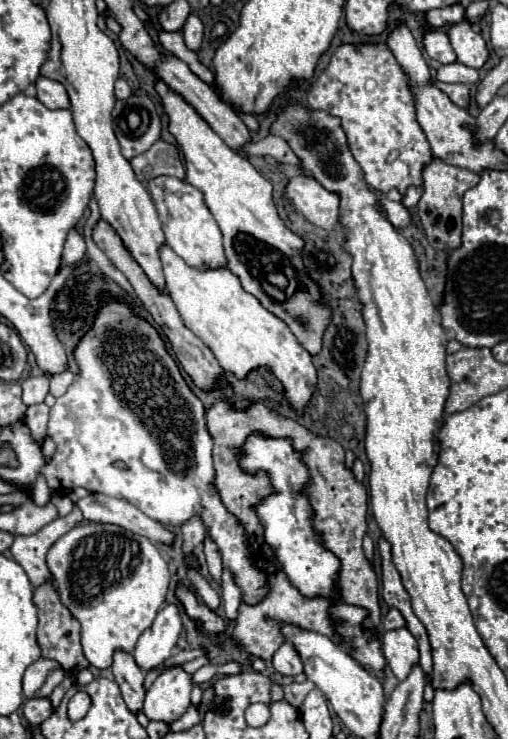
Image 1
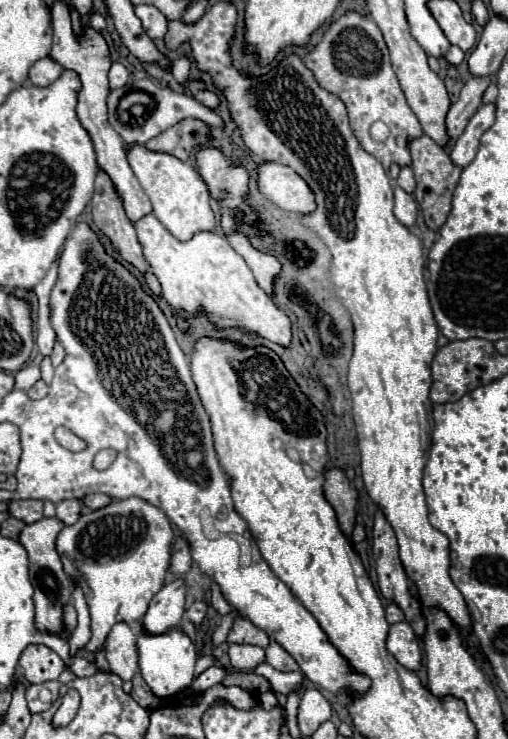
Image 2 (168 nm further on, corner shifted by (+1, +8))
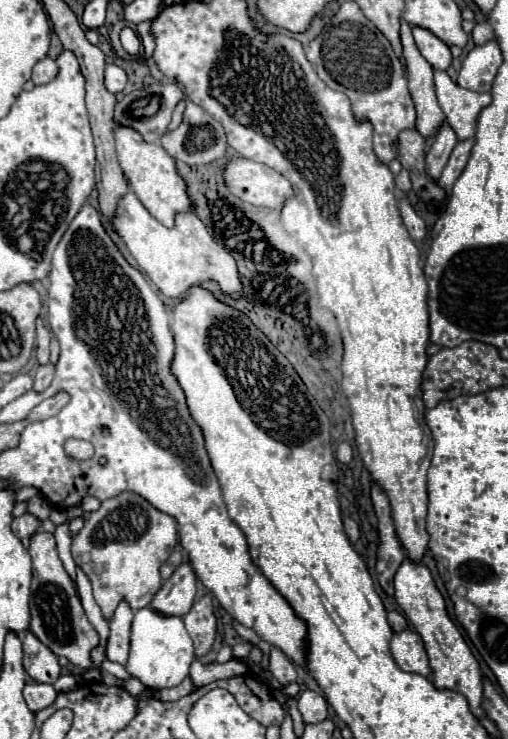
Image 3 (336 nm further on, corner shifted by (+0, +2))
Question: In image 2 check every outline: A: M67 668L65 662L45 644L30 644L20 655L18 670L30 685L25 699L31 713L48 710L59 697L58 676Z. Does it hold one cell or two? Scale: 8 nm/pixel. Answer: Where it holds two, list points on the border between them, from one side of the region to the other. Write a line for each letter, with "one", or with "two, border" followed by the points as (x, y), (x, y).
A: two, border (57, 679), (43, 681), (30, 684)

